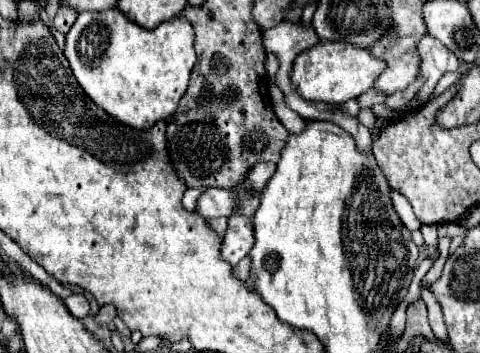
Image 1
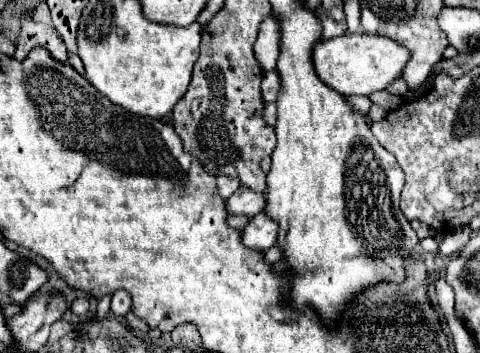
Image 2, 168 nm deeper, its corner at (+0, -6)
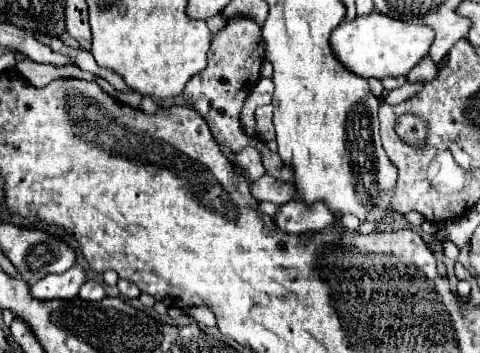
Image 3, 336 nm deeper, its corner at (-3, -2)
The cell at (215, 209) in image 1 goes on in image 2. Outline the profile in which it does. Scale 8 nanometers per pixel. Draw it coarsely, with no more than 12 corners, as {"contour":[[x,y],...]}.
{"contour":[[238,188],[228,200],[230,216],[256,216],[264,210],[264,194]]}

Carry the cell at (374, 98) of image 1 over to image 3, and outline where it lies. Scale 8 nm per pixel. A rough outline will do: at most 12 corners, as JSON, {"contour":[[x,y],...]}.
{"contour":[[425,56],[409,74],[407,82],[429,82],[437,66]]}

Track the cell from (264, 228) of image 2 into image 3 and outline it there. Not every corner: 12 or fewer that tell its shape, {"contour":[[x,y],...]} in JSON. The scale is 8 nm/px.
{"contour":[[291,200],[273,222],[285,234],[319,232],[331,224],[323,204],[307,212]]}

